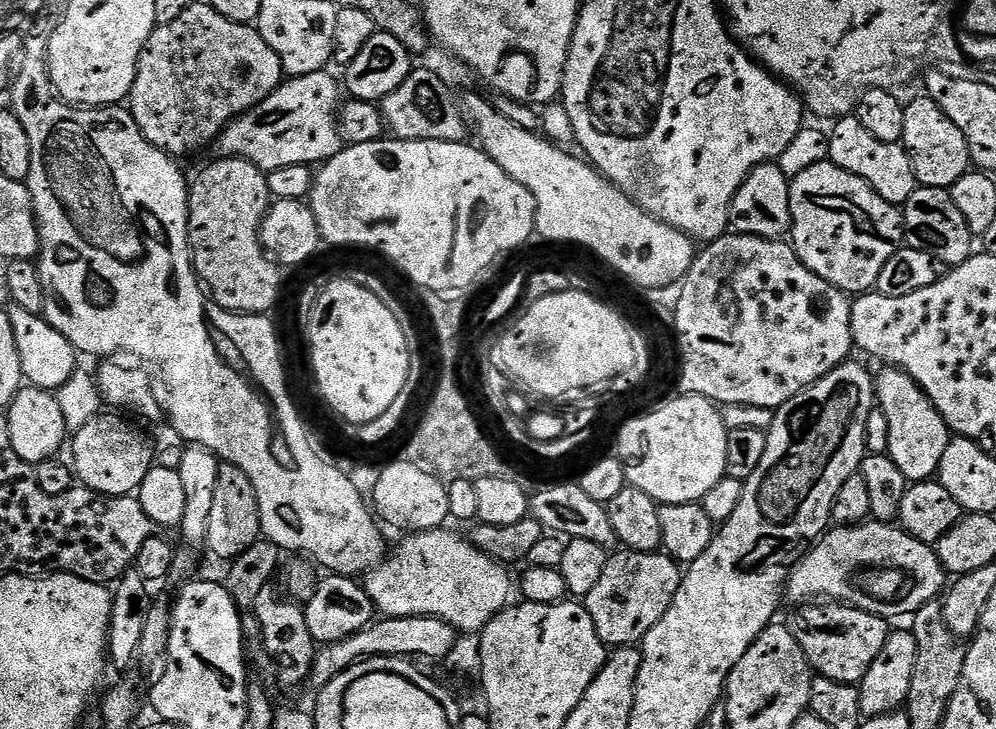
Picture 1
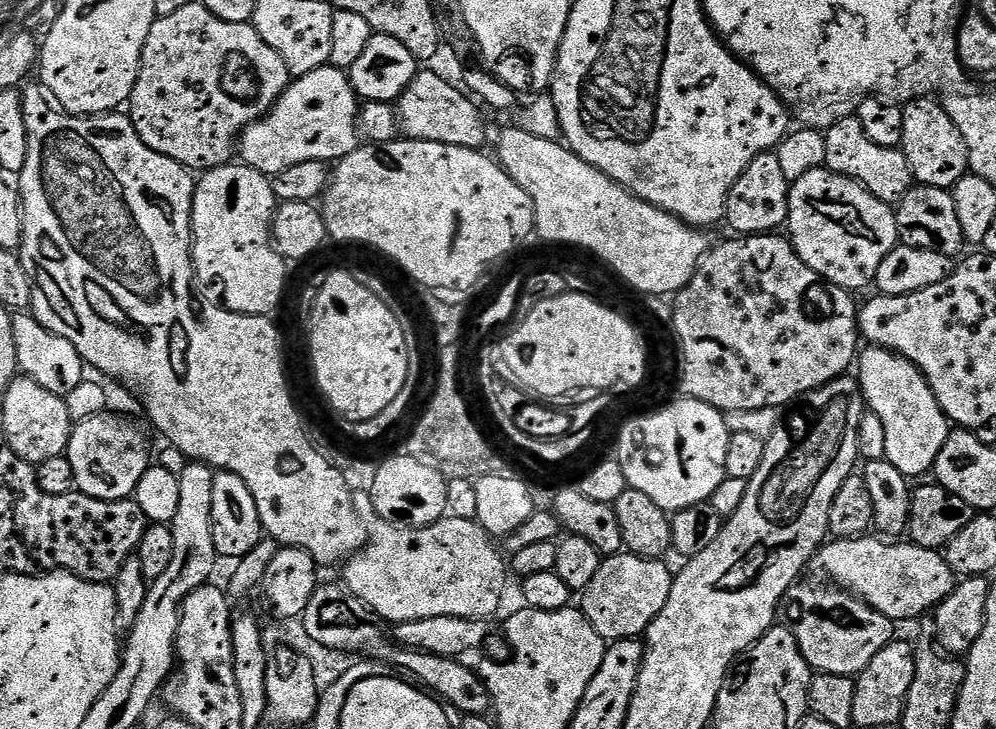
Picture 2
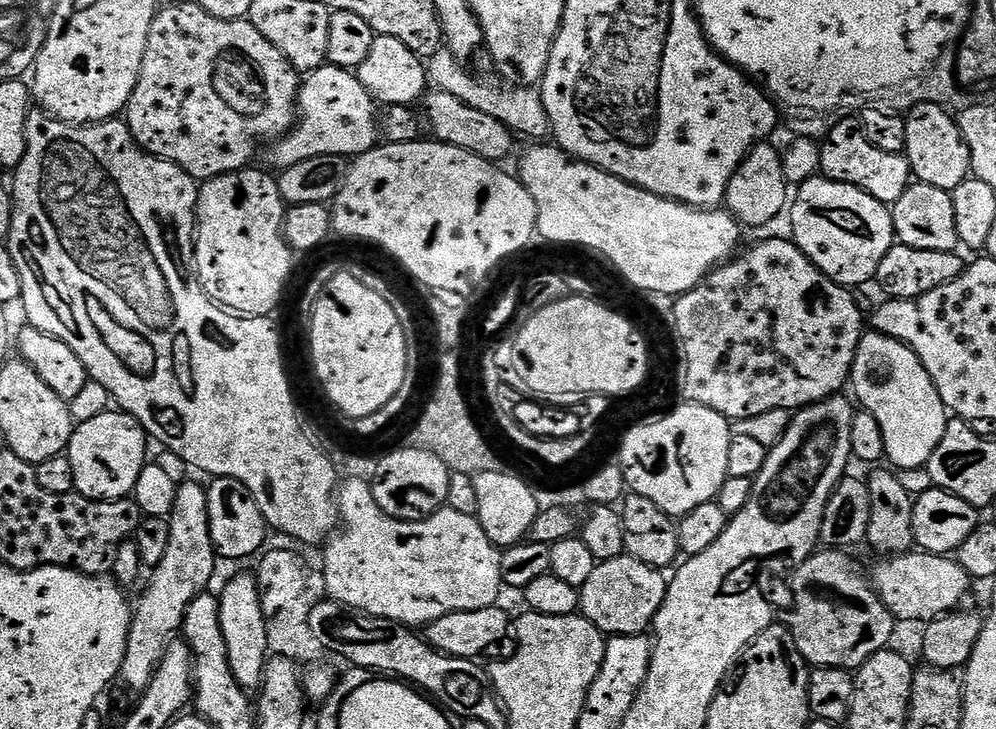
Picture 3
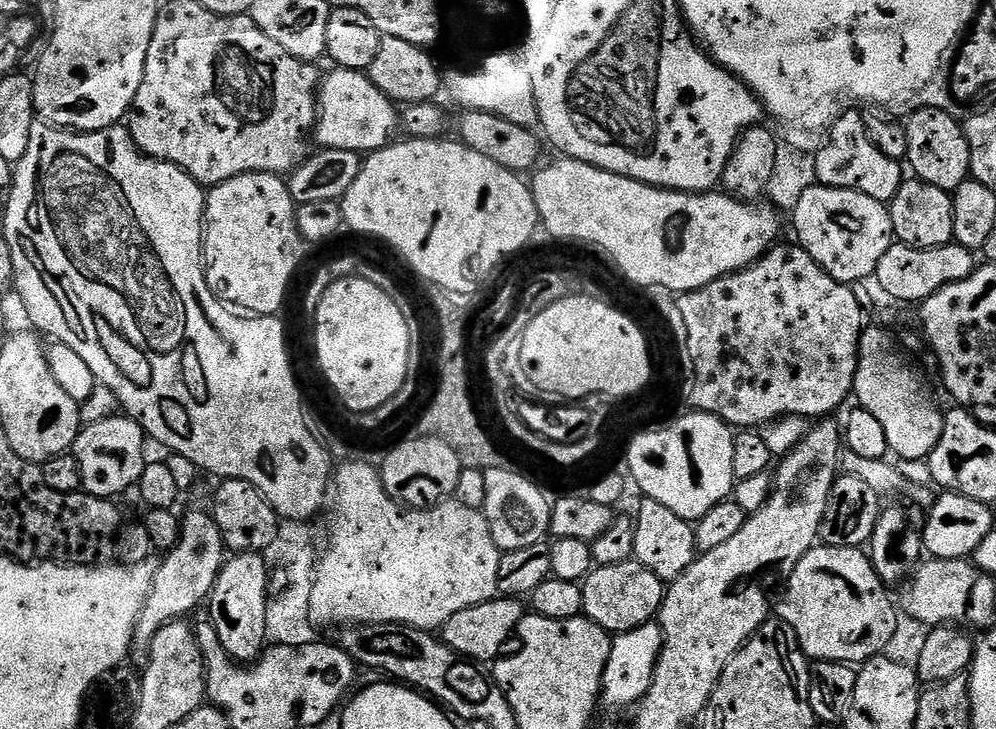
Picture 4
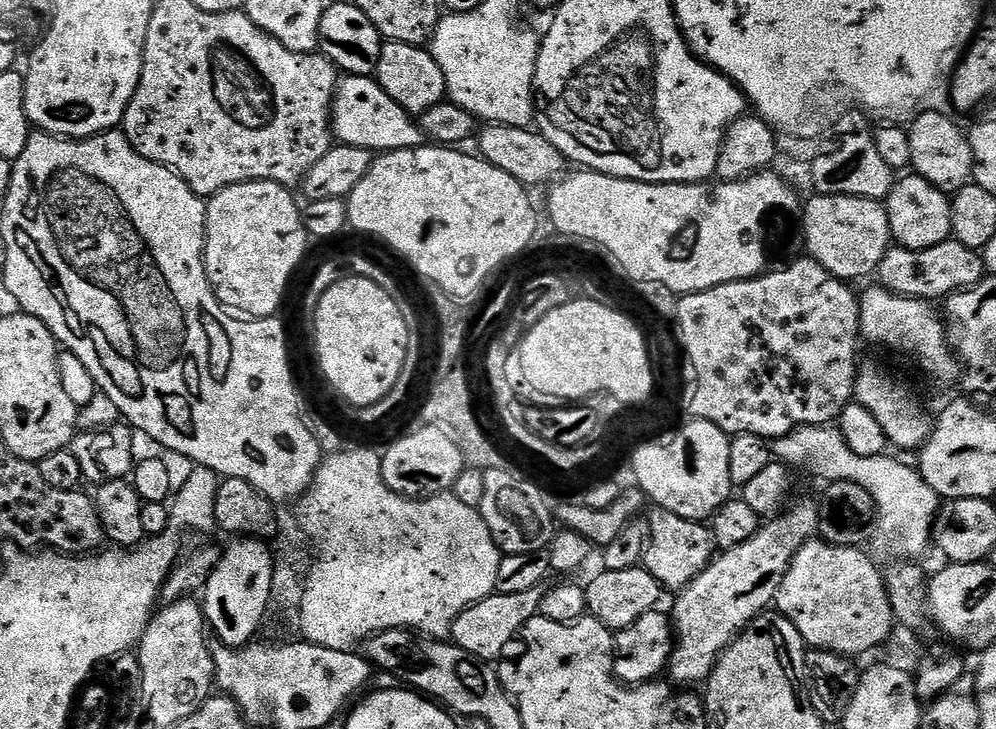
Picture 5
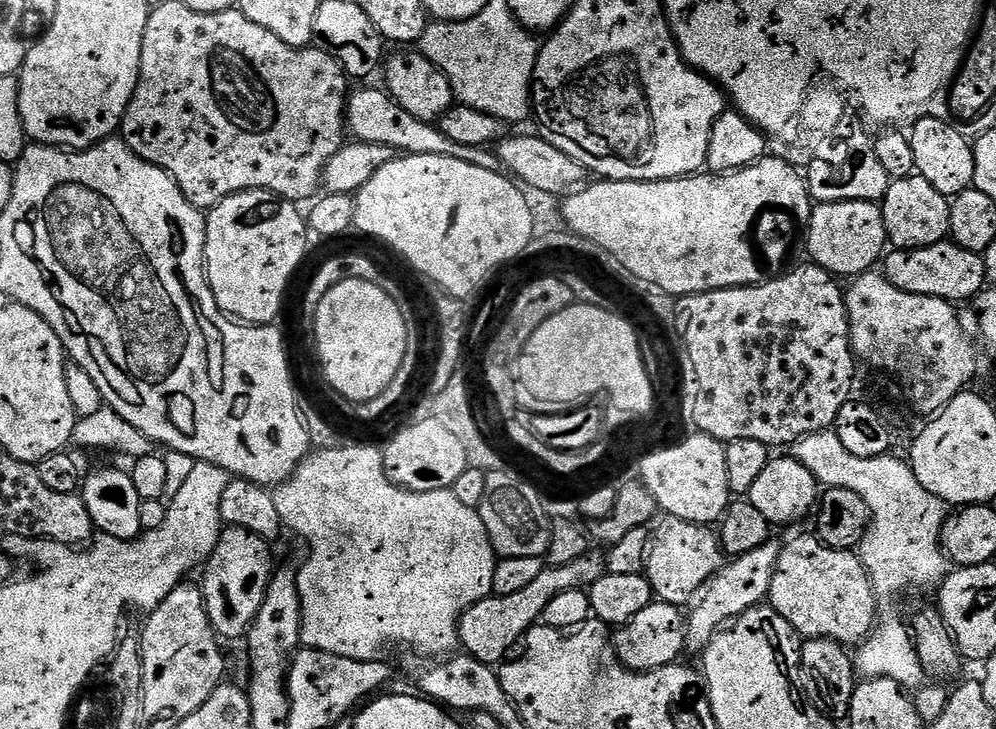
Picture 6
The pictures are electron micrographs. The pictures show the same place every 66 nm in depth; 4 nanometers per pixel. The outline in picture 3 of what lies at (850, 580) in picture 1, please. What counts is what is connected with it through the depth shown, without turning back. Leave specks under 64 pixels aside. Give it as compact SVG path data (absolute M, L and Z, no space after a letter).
M913 550L903 556L890 556L879 562L881 564L870 572L870 579L882 602L900 622L929 622L947 616L965 603L964 595L967 594L968 587L973 587L974 584L972 577L966 574L966 570L962 570L955 558Z

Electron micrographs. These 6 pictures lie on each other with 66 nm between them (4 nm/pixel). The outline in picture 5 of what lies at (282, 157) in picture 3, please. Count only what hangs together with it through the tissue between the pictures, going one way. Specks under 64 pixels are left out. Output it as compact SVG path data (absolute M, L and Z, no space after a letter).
M345 75L336 85L336 96L332 100L331 130L341 144L362 146L374 154L397 152L407 148L419 148L425 143L424 131L408 112L372 76Z

